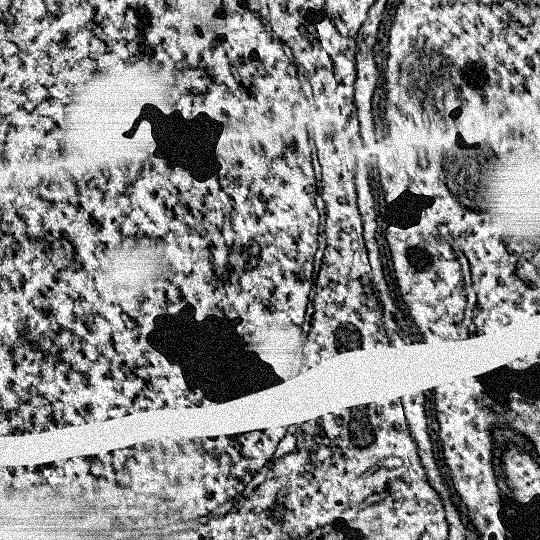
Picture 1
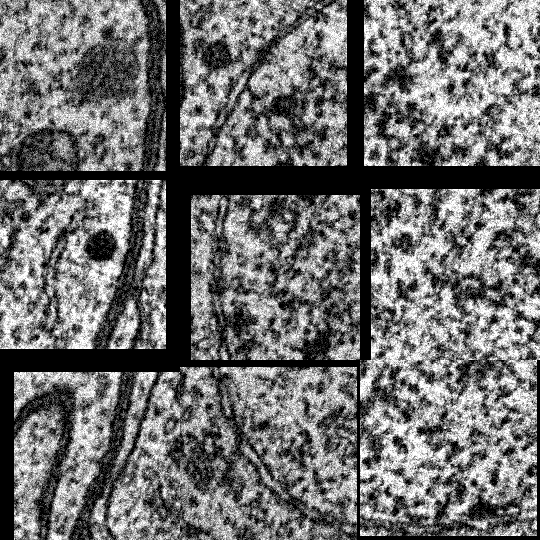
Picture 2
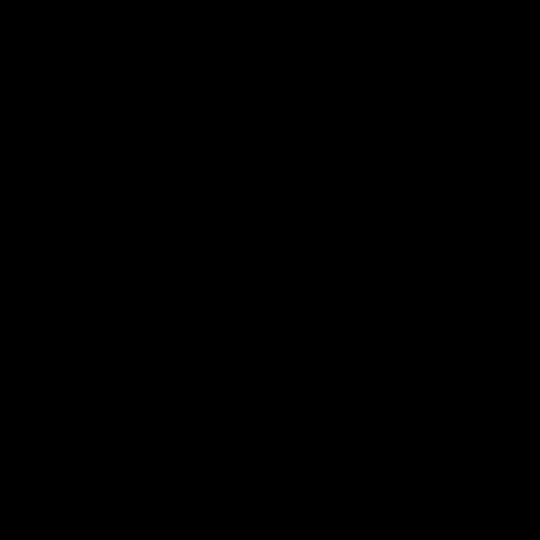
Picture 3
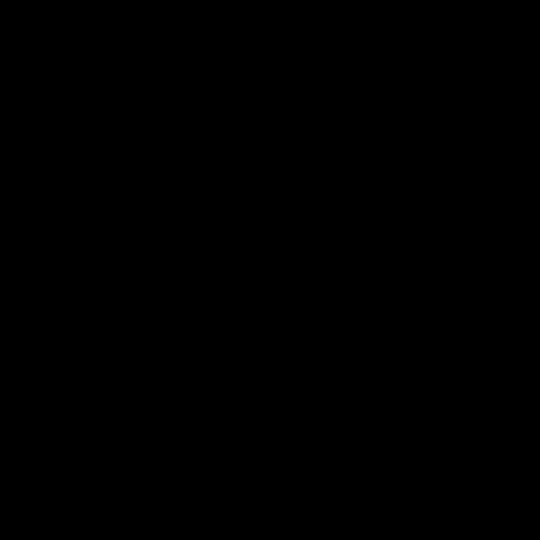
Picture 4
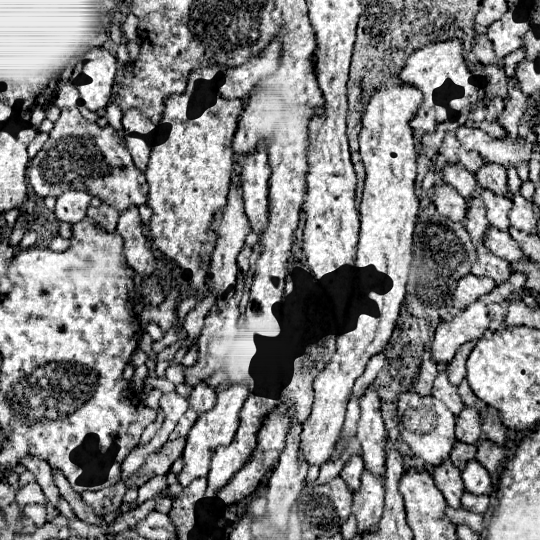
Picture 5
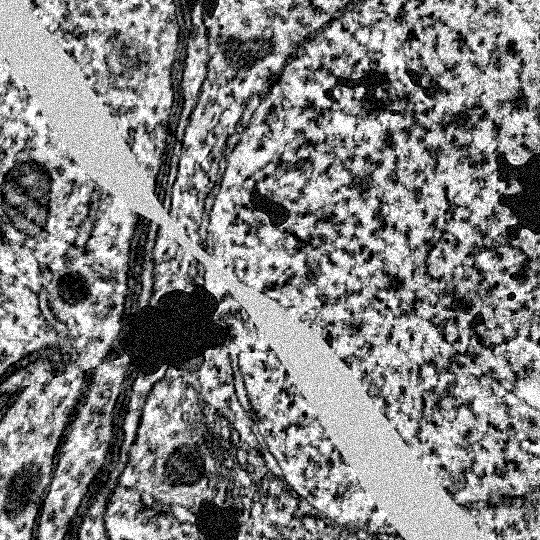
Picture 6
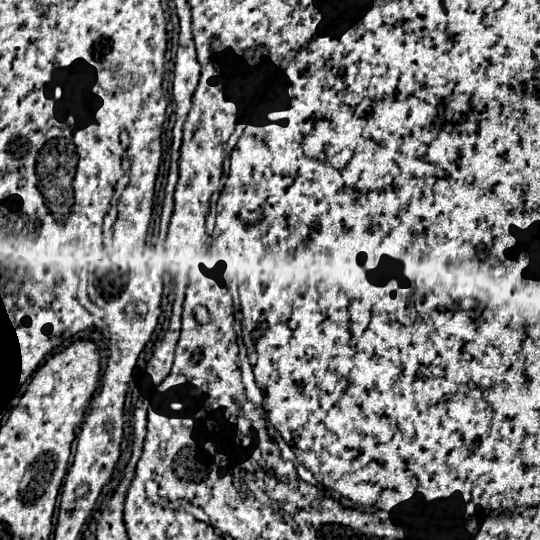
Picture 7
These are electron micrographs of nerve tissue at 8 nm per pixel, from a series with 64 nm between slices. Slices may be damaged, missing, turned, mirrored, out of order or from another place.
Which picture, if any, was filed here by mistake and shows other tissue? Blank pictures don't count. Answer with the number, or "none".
5

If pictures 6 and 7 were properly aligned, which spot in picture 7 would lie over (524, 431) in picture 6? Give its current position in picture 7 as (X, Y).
(505, 447)

